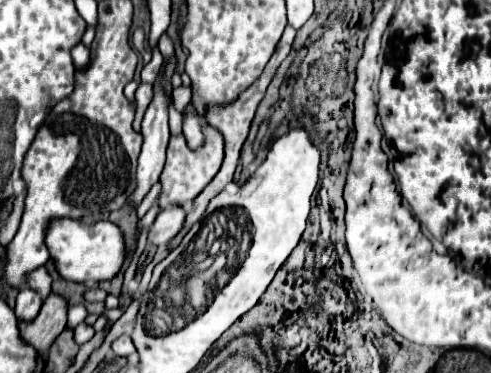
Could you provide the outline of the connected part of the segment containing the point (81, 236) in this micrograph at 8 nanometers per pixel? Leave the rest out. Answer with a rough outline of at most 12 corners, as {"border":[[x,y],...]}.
{"border":[[62,218],[46,246],[60,276],[112,280],[128,254],[108,220]]}

